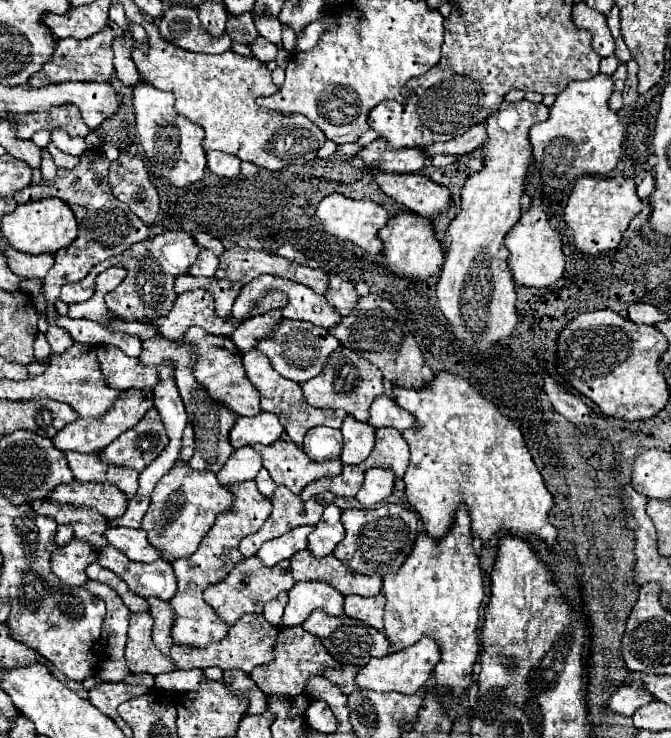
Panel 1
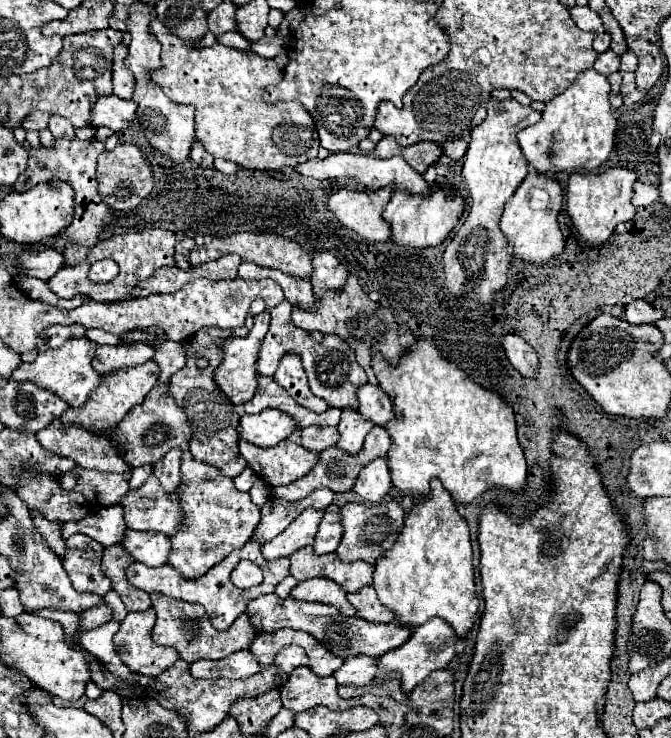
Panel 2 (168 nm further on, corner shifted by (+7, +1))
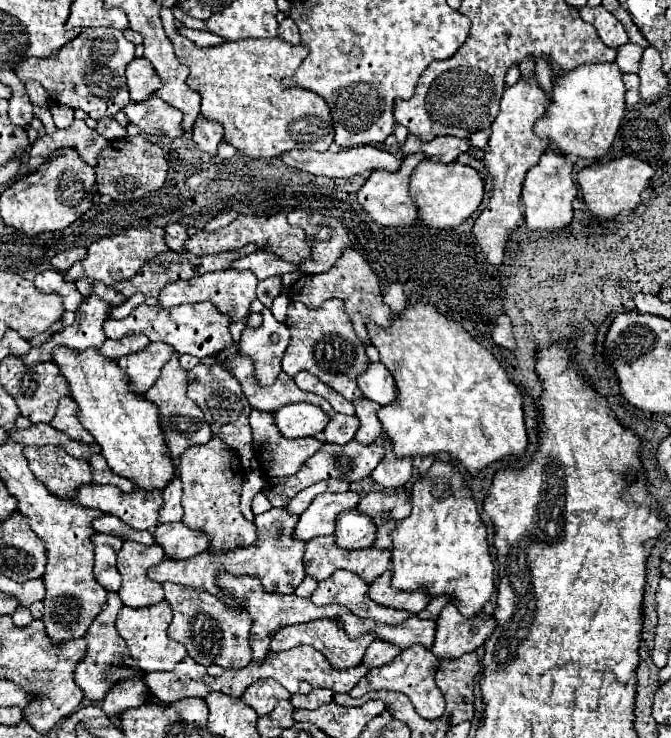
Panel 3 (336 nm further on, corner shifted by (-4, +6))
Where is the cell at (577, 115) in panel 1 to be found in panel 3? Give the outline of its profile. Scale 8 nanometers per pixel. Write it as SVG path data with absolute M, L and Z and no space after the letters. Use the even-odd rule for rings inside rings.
M585 64L571 72L561 72L553 80L549 110L535 124L535 132L557 146L561 154L577 158L601 158L611 148L625 112L625 86L617 64Z

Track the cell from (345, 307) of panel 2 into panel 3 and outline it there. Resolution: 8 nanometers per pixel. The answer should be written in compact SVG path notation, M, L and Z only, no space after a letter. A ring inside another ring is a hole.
M353 248L343 250L343 258L339 258L339 262L329 272L305 276L299 282L295 282L289 288L289 298L299 300L309 308L319 308L329 298L341 298L345 302L347 314L353 322L353 328L355 328L355 332L363 344L369 344L369 336L367 336L367 328L365 328L367 318L373 320L377 326L383 326L383 328L391 324L391 310L389 310L389 306L385 306L385 302L381 298L377 274L371 270L371 266L365 262L365 258Z

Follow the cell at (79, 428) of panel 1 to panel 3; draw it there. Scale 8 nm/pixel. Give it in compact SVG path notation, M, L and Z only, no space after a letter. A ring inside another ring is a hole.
M151 342L143 350L119 358L117 364L131 378L131 390L135 390L137 394L145 394L157 382L159 372L163 364L171 358L171 354L171 346L163 342Z

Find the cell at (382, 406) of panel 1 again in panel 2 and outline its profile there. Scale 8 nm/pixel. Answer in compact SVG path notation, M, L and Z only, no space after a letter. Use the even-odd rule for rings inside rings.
M370 383L362 385L358 389L358 401L360 401L358 413L374 421L376 425L386 425L396 419L388 395L378 385L370 385Z

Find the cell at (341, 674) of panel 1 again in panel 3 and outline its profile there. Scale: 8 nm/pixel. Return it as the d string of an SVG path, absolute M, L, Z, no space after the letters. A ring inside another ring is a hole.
M375 640L369 648L367 648L367 654L363 658L363 662L371 668L377 668L377 666L383 666L383 664L389 664L397 654L401 652L399 646L391 644L391 642L383 642L383 640Z

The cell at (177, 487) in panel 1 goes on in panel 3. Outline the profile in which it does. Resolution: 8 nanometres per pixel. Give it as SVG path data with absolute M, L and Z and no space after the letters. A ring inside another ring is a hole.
M83 484L69 500L85 508L99 508L105 514L113 514L135 530L153 528L163 504L163 496L159 492L147 494L143 490L135 490L125 494L109 484Z

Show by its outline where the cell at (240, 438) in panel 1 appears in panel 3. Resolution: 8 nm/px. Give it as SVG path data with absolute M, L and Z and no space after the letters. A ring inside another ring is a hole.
M289 404L275 412L275 424L285 438L307 438L323 432L331 420L319 406L313 404Z

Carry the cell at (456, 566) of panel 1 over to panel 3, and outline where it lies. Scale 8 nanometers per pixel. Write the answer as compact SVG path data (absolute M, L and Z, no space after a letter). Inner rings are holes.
M435 460L433 466L427 470L425 478L419 478L413 484L411 492L411 514L397 522L397 528L393 530L393 550L391 550L391 562L393 562L393 580L391 586L397 590L425 590L431 596L449 594L459 604L459 612L467 618L479 614L483 610L483 604L489 600L493 592L493 560L489 554L487 544L487 528L477 512L475 500L471 496L471 490L459 472L451 462Z

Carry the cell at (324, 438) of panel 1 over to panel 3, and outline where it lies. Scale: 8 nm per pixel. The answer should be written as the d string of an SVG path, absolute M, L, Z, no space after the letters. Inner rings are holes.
M335 414L331 418L331 422L327 424L327 428L323 430L325 440L333 442L333 444L347 444L353 440L355 432L359 430L359 418L357 416L343 416L343 414Z

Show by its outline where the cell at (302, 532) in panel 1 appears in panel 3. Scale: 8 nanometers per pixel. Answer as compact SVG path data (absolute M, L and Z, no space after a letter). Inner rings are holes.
M325 492L319 494L311 506L301 514L297 528L295 528L295 538L309 542L311 538L317 536L329 536L335 532L335 518L343 510L351 510L359 504L359 494L357 492Z

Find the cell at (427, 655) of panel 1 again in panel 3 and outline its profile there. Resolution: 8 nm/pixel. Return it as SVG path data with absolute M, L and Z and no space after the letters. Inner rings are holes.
M447 604L437 618L437 634L431 652L437 654L439 660L447 656L459 658L483 646L495 626L497 624L493 616L485 616L481 612L475 618L463 618L463 614L459 614L459 608Z

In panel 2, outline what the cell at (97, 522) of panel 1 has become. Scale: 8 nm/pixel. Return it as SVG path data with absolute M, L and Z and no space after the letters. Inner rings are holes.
M38 475L36 479L26 477L16 493L30 509L38 509L48 521L56 523L80 521L90 511L88 501L80 493L60 489L56 477L48 475Z

